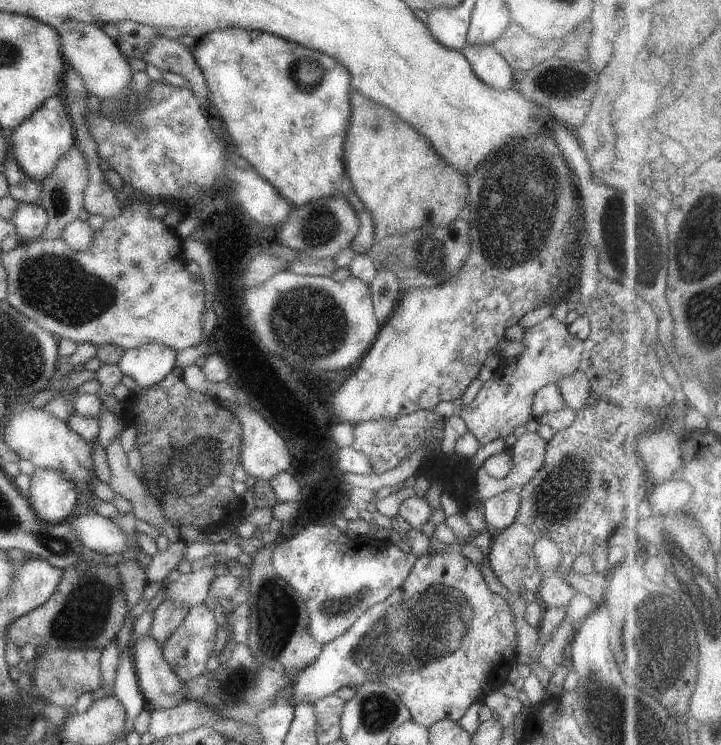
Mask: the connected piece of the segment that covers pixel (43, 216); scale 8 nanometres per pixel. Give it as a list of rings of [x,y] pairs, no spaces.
[[[19,202],[18,208],[11,219],[23,240],[35,240],[43,236],[48,215],[38,204]]]

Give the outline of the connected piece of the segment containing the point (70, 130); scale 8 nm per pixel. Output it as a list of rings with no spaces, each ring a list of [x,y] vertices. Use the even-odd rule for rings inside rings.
[[[53,96],[48,98],[44,104],[34,111],[34,114],[9,132],[9,143],[12,144],[14,158],[18,166],[36,182],[44,182],[52,176],[56,162],[66,156],[68,150],[77,143],[75,130],[65,107],[63,97]]]

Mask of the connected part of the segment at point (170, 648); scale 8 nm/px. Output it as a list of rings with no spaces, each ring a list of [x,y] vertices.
[[[205,603],[189,608],[189,613],[174,632],[171,641],[162,646],[162,656],[179,679],[188,682],[188,680],[198,678],[205,671],[206,662],[213,655],[216,632],[218,632],[218,624],[216,624],[212,609]]]

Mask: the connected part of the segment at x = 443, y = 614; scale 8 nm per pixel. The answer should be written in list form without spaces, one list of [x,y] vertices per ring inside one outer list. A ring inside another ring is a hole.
[[[450,549],[444,553],[434,553],[430,555],[424,555],[417,558],[408,578],[402,582],[400,588],[396,588],[390,596],[386,597],[384,602],[372,605],[342,636],[339,636],[334,642],[326,643],[322,646],[323,650],[318,655],[318,658],[314,660],[310,666],[307,666],[303,671],[300,671],[294,683],[294,690],[290,701],[296,706],[300,706],[302,702],[312,702],[318,700],[320,697],[334,695],[340,688],[360,688],[362,684],[366,682],[380,682],[380,684],[386,684],[388,688],[392,688],[402,704],[406,706],[406,710],[410,712],[411,721],[430,728],[433,724],[436,724],[439,720],[452,720],[452,722],[459,722],[460,719],[467,714],[466,710],[469,710],[469,706],[474,703],[483,702],[485,696],[492,692],[492,690],[498,688],[500,685],[504,685],[507,682],[508,674],[517,663],[518,652],[518,632],[515,626],[514,610],[510,608],[510,604],[500,596],[492,592],[486,584],[485,578],[482,576],[481,567],[474,564],[468,557],[462,555],[459,549]]]

